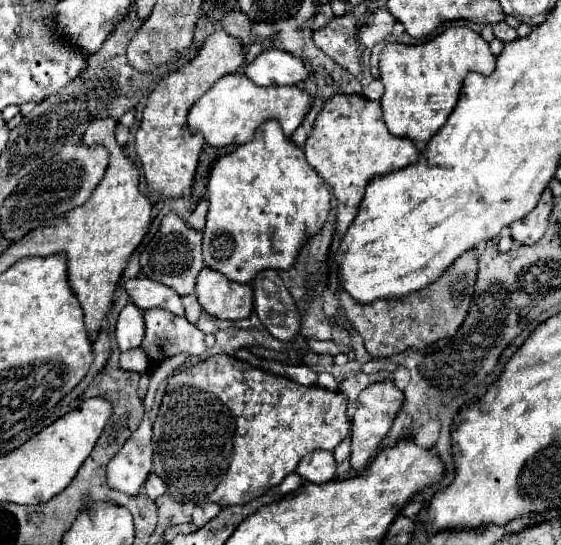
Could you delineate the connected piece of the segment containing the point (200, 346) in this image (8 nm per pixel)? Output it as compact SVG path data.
M161 308L145 312L145 336L139 348L147 354L149 366L183 352L201 356L207 350L205 334L195 324Z

